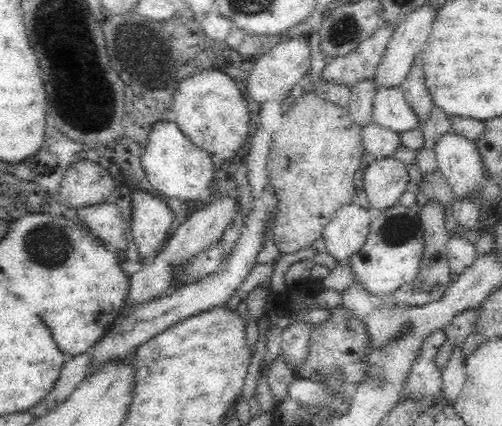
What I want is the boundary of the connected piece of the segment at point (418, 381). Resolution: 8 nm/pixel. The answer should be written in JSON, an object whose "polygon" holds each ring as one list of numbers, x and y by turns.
{"polygon":[[434,330,424,339,420,351,408,372,403,385,399,401,404,399,424,399,432,397,436,399,442,391,441,369,434,362,436,354,440,354,440,346,446,336,444,330]]}

